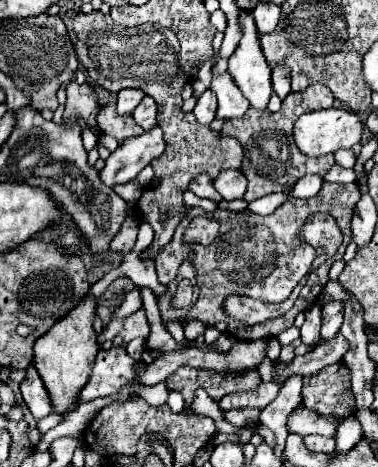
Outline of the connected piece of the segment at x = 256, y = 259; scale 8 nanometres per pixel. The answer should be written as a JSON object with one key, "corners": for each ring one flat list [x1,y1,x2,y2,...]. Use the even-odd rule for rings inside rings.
{"corners":[[324,182,322,190,312,198,290,198,286,200,274,214,270,216,258,216,250,210,242,212,230,212,230,210,214,210,206,213,210,218,220,220,220,232,216,240,204,248,204,246,187,247,183,242,183,236,191,221,184,219,176,228,170,244,166,244,158,256,156,256,156,272,158,282,168,284,174,280,174,256,183,256,183,261,188,252,194,250,194,276,200,286,200,296,196,304,188,310,184,326,194,318,204,322,206,326,212,326,222,320,230,320,228,314,222,310,224,300,230,294,236,296,250,296,264,302,282,302,290,296,292,288,310,272,314,250,310,246,302,244,298,240,298,232,304,224,304,220,310,216,310,212,326,212,332,214,338,222,344,237,336,254,329,260,342,259,346,247,350,243,350,220,356,202,360,200,360,192,356,184,330,184]]}

